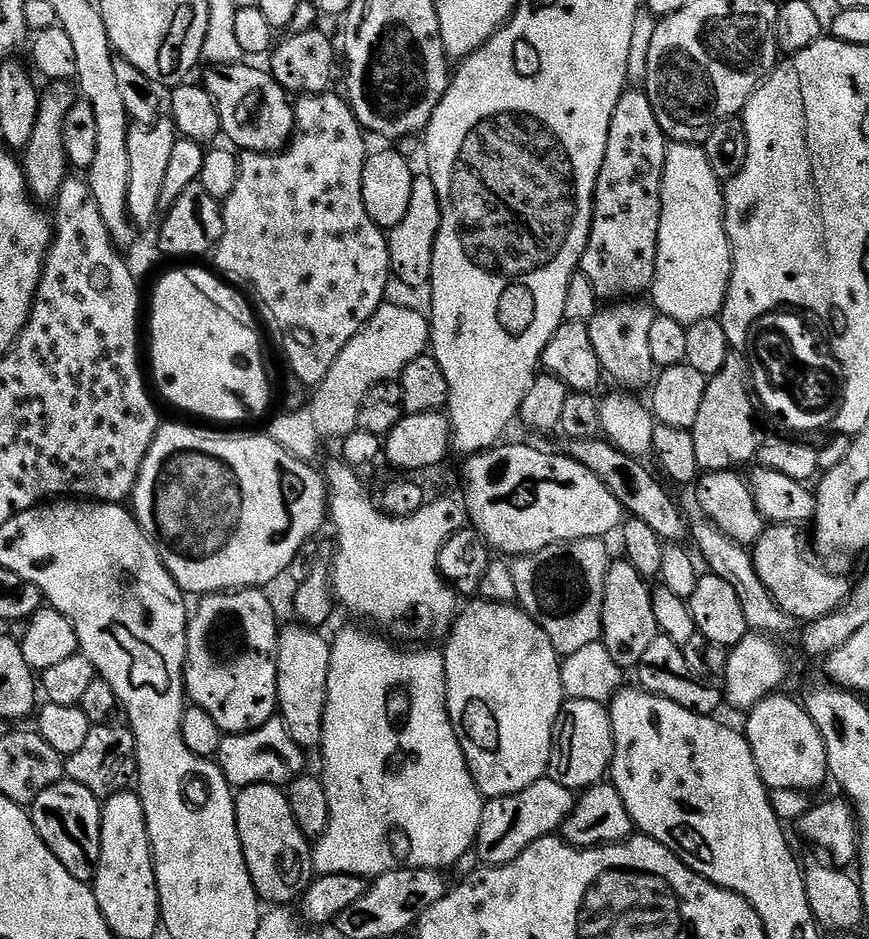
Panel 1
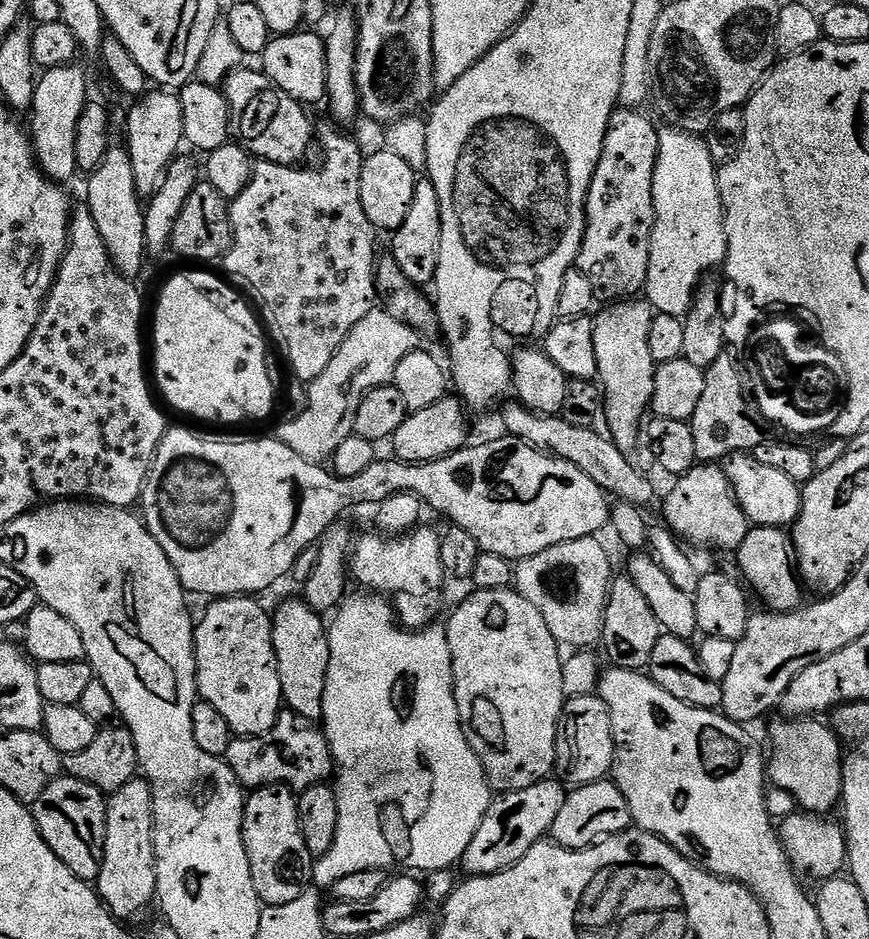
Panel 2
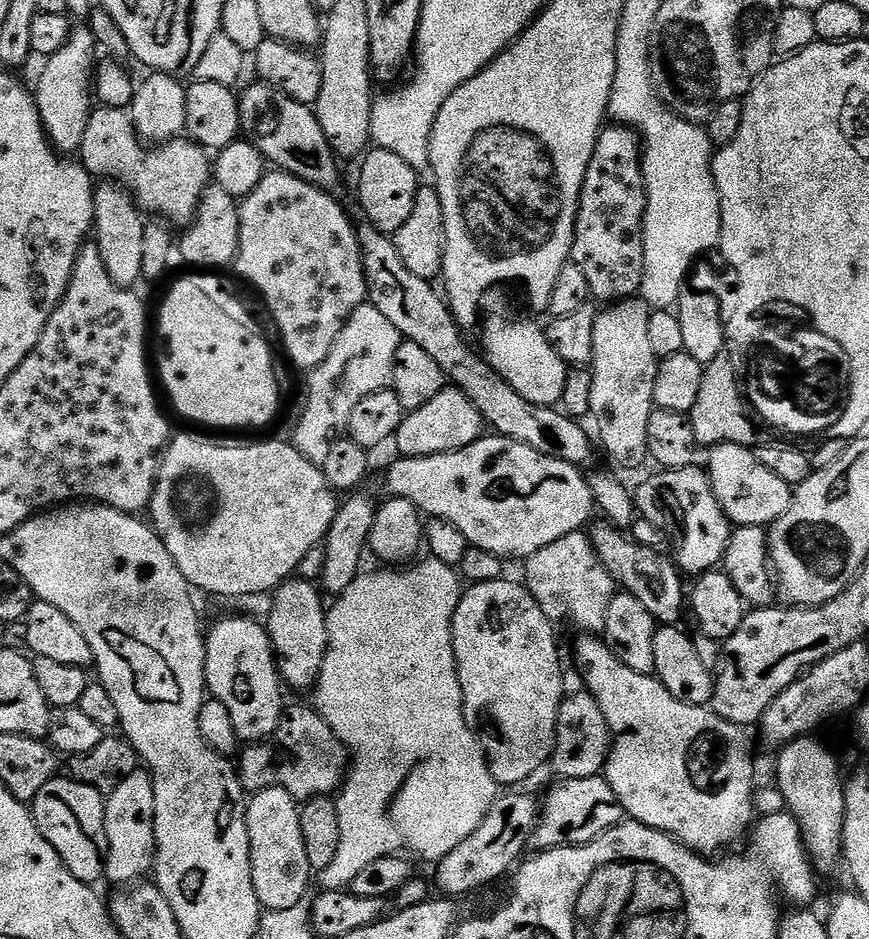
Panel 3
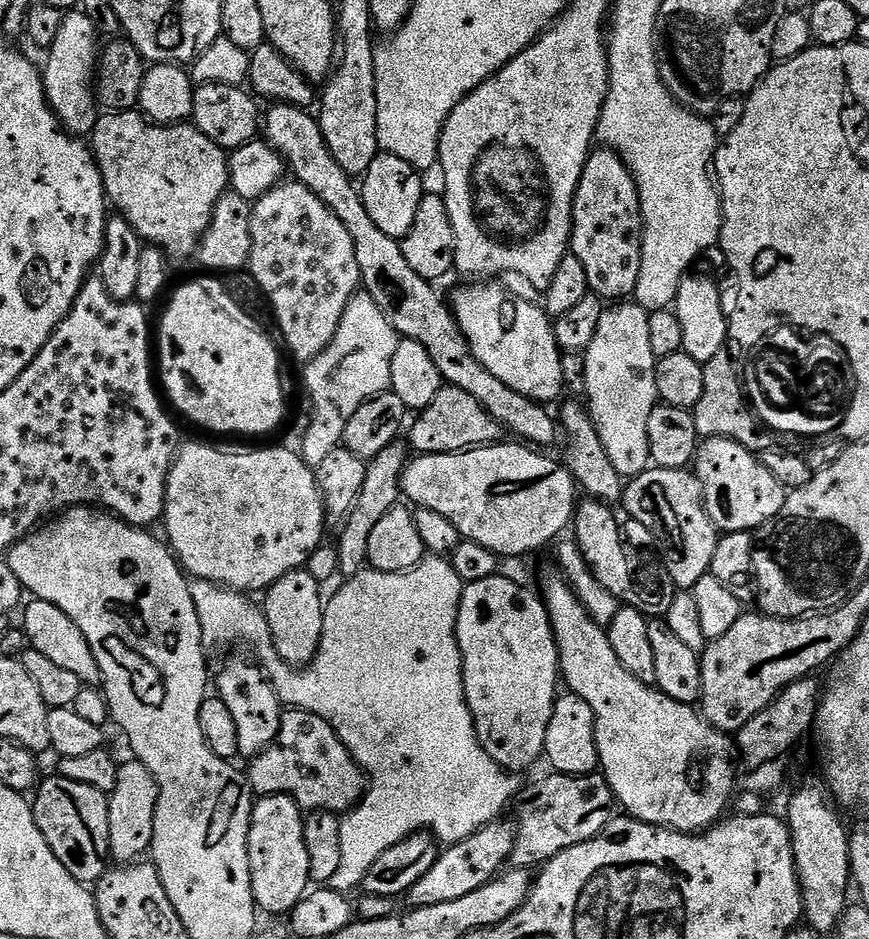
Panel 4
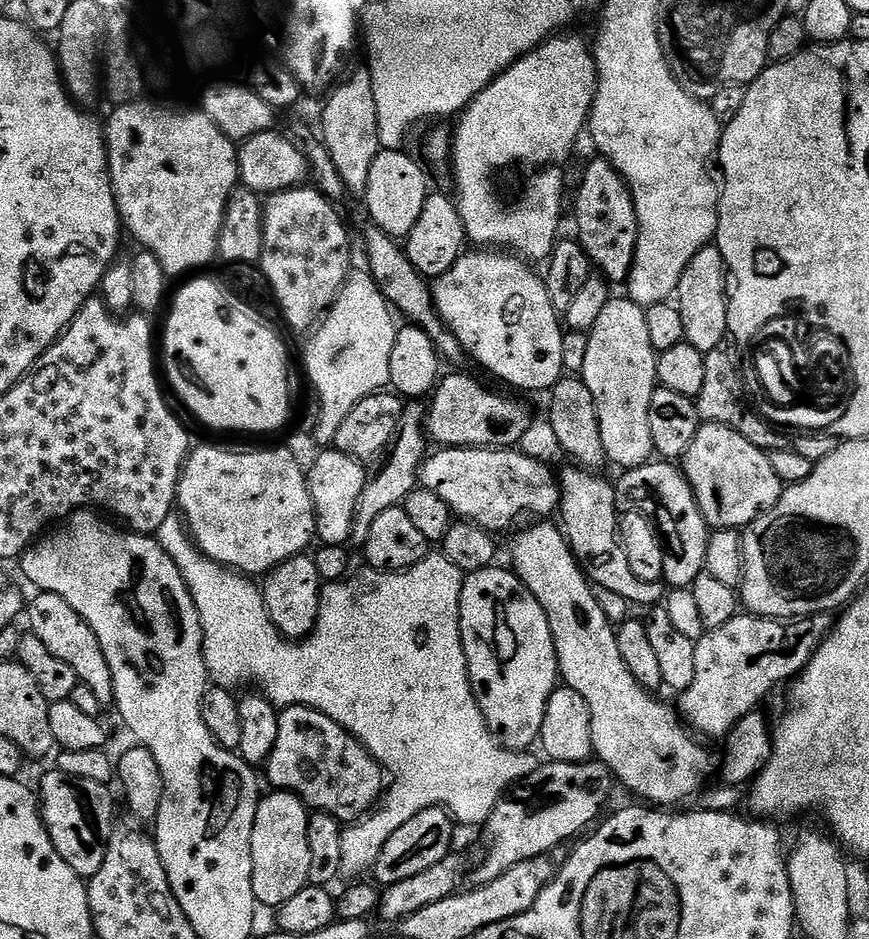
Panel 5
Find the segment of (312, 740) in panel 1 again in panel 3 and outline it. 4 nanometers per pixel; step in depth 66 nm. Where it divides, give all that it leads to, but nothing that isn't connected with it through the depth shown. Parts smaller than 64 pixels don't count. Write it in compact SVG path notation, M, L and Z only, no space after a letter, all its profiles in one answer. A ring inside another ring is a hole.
M289 578L271 593L272 609L268 612L266 627L268 637L272 643L272 650L276 654L276 667L280 670L281 681L292 688L304 690L315 689L316 679L320 677L322 662L326 658L328 649L328 621L326 619L326 600L321 589L313 581L299 578Z

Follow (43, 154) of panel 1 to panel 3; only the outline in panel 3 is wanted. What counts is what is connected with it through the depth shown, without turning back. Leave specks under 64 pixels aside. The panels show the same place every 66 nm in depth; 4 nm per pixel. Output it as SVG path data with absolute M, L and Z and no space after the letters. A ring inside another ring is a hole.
M75 27L67 45L45 61L45 68L38 80L34 95L43 120L44 130L53 147L63 155L77 153L87 123L94 111L95 66L98 62L98 43L89 27Z

